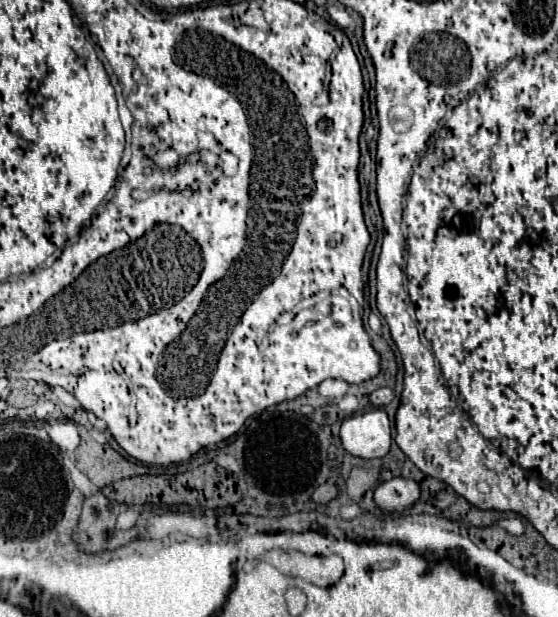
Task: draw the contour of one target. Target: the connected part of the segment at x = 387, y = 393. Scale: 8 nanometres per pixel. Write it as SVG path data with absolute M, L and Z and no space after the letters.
M378 388L378 390L374 390L372 394L370 394L370 402L374 404L374 406L386 406L386 404L390 404L394 400L394 392L390 390L390 388Z

